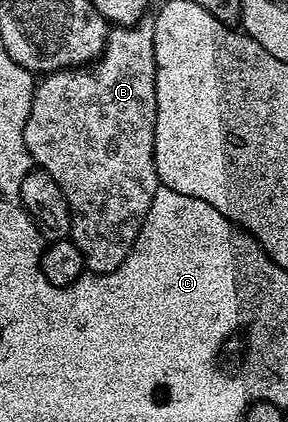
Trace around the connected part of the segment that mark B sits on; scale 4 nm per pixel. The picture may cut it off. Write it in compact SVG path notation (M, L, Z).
M142 18L135 24L128 26L113 26L108 29L105 37L105 49L101 52L101 57L91 64L80 68L65 68L62 72L51 72L40 77L39 83L33 89L33 101L31 110L27 114L27 122L23 130L23 138L27 142L32 163L36 167L47 170L51 178L63 190L67 198L67 206L71 214L71 230L69 236L73 245L79 250L79 254L85 259L86 269L90 273L110 272L115 270L123 262L123 258L129 253L129 248L135 242L135 238L141 229L141 217L151 210L151 198L155 198L155 190L159 187L157 171L155 170L155 34L153 33L152 19Z

